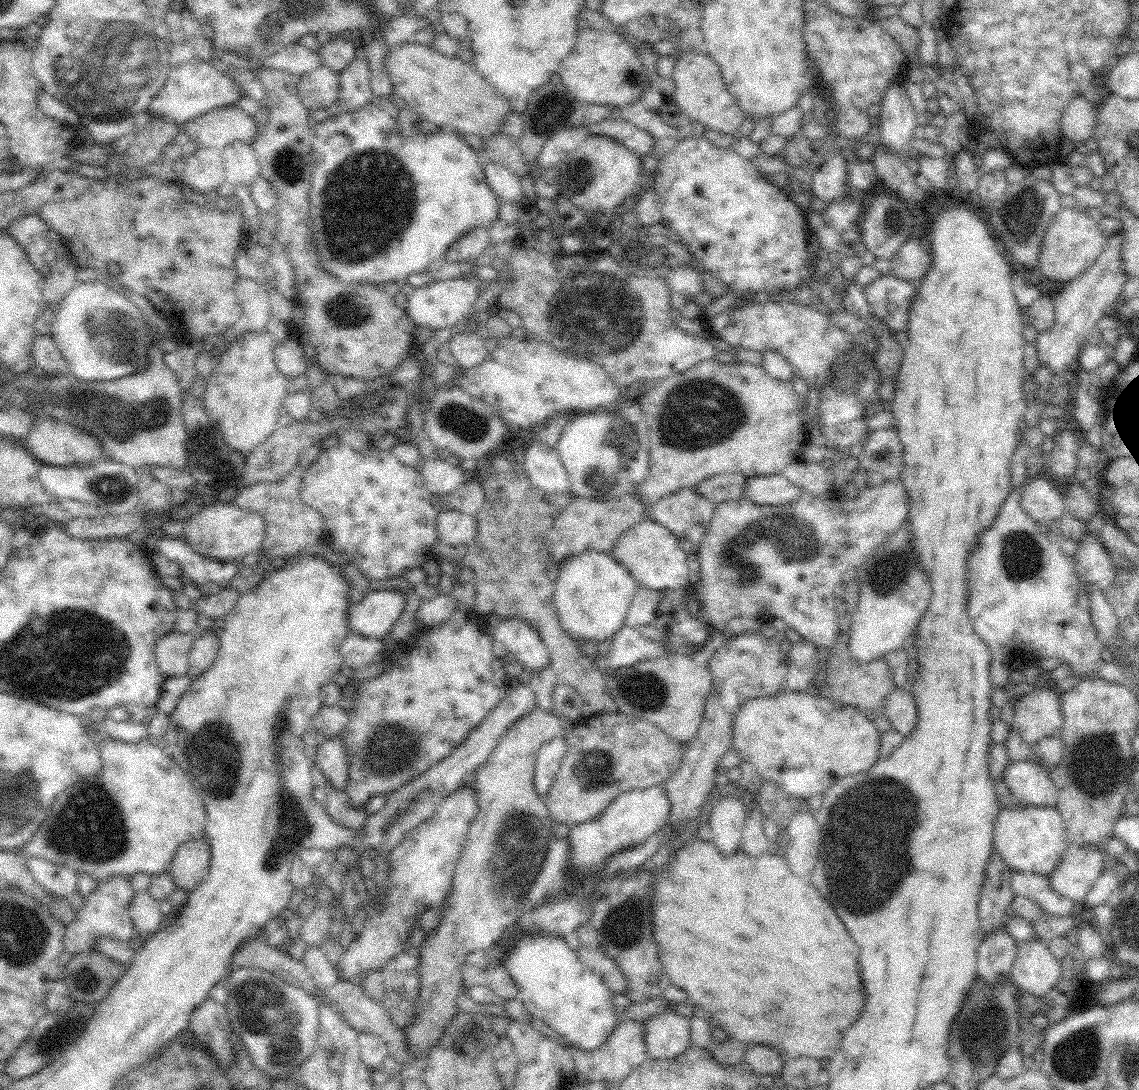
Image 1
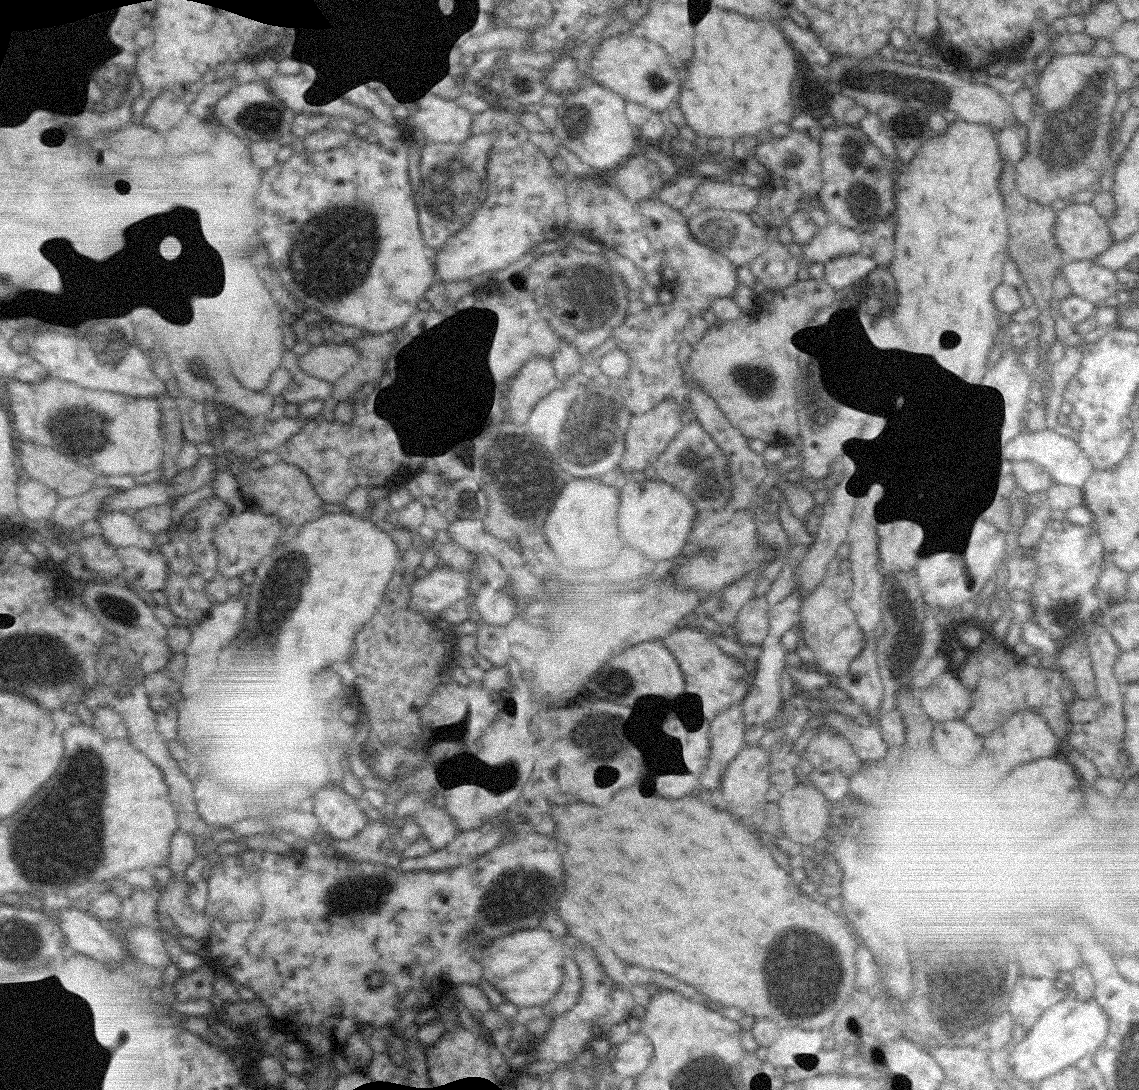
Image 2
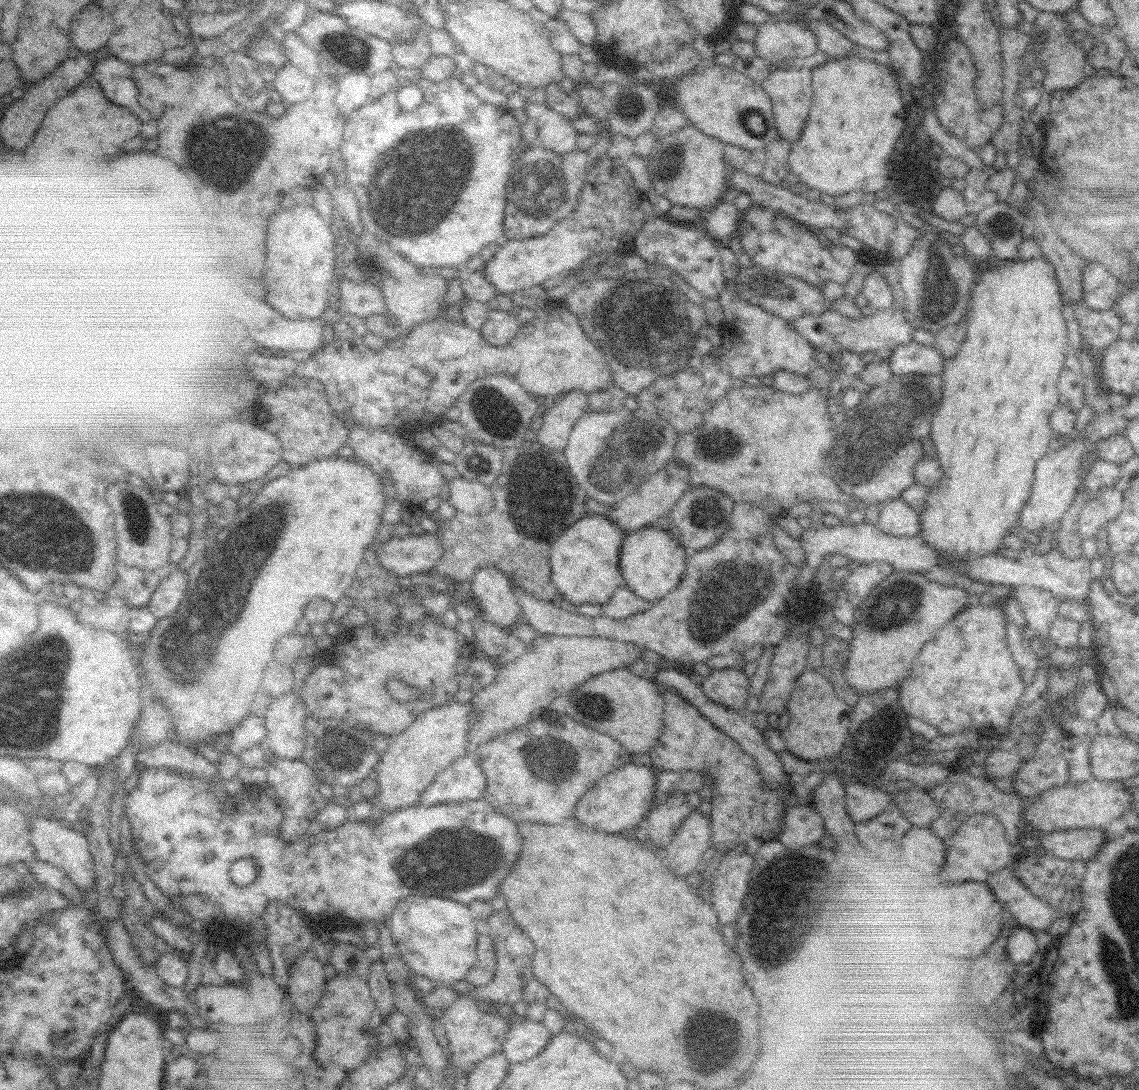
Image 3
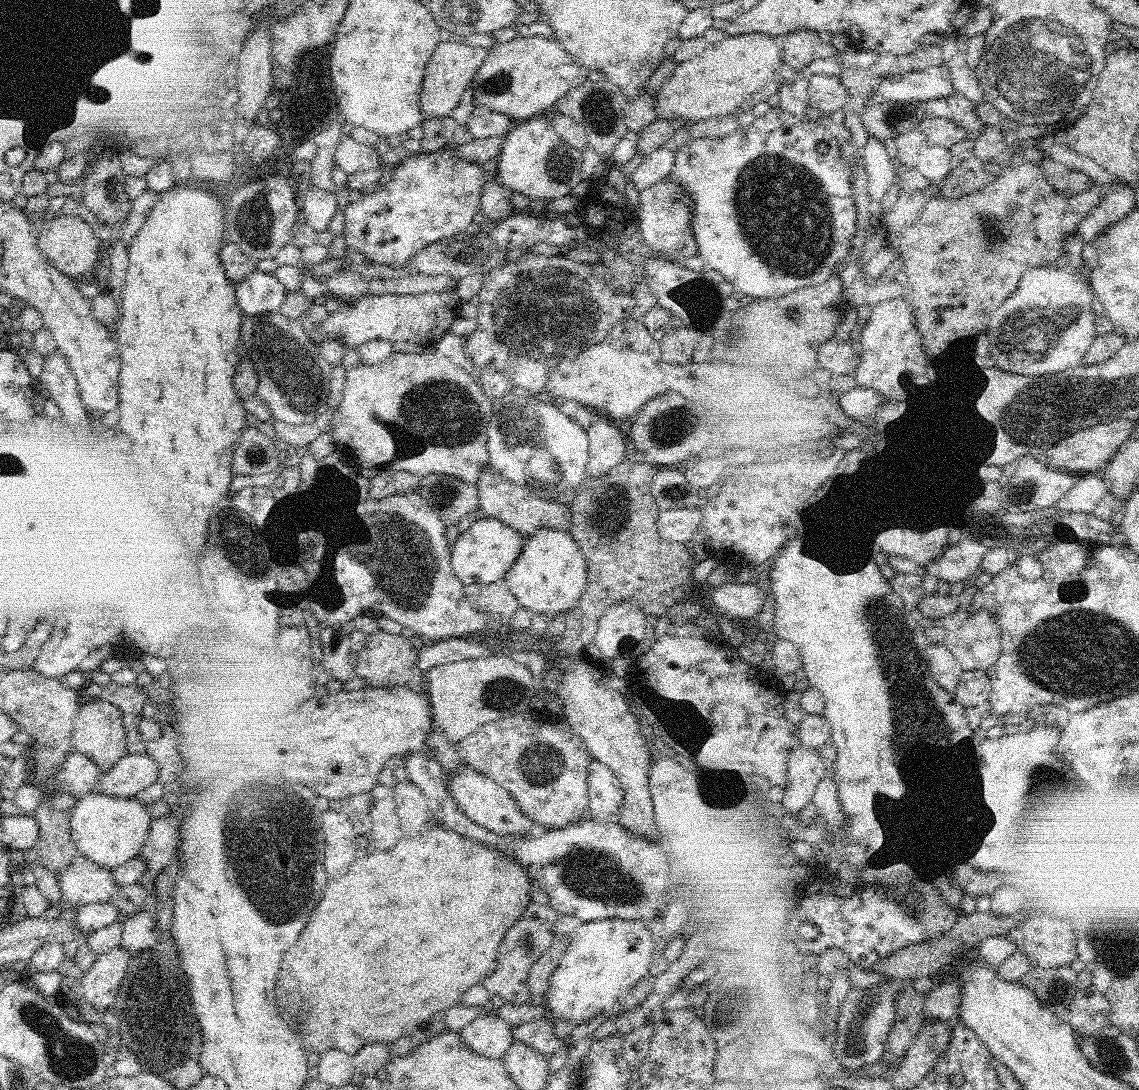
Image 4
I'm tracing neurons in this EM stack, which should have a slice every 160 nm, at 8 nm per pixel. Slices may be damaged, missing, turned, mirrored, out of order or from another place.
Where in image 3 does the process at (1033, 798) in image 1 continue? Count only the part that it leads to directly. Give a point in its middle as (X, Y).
(924, 851)

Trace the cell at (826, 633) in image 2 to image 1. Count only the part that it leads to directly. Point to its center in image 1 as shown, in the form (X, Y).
(864, 686)

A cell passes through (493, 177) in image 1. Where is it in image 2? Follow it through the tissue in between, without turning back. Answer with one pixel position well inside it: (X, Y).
(443, 123)

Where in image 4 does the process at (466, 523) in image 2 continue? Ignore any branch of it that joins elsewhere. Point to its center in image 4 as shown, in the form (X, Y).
(677, 526)

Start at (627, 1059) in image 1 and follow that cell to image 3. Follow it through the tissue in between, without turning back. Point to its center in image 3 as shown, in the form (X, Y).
(486, 1077)

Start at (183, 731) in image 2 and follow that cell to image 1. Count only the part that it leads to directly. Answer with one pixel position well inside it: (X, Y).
(206, 648)

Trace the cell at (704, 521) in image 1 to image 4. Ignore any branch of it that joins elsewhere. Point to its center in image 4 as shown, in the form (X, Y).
(451, 501)

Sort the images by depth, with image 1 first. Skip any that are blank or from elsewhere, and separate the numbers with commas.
1, 4, 3, 2

